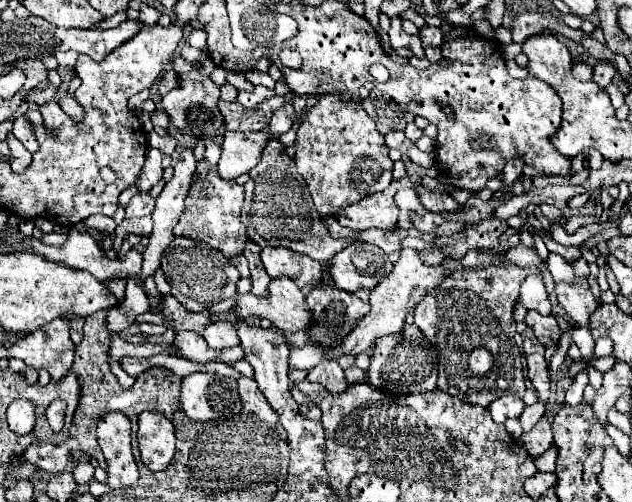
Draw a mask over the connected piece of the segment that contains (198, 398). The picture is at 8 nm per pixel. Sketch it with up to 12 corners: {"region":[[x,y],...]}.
{"region":[[215,372],[181,378],[193,420],[241,412],[237,380]]}

